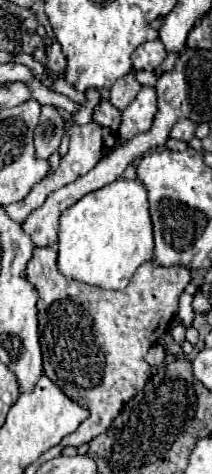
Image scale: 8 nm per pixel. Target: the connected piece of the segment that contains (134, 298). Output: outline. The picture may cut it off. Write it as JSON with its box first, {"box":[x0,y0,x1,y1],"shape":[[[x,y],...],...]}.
{"box":[26,247,190,447],"shape":[[[42,247],[34,249],[32,259],[26,263],[26,279],[38,291],[38,333],[44,359],[44,375],[58,385],[72,401],[88,409],[86,421],[60,441],[60,447],[78,447],[90,443],[100,433],[106,433],[112,421],[118,417],[122,405],[132,399],[140,389],[144,389],[150,377],[150,365],[146,363],[148,349],[158,341],[162,333],[170,327],[176,311],[178,299],[184,287],[190,283],[190,271],[184,267],[160,267],[148,261],[136,269],[130,283],[122,291],[108,291],[94,285],[84,285],[80,281],[64,277],[56,269],[56,249]]]}

